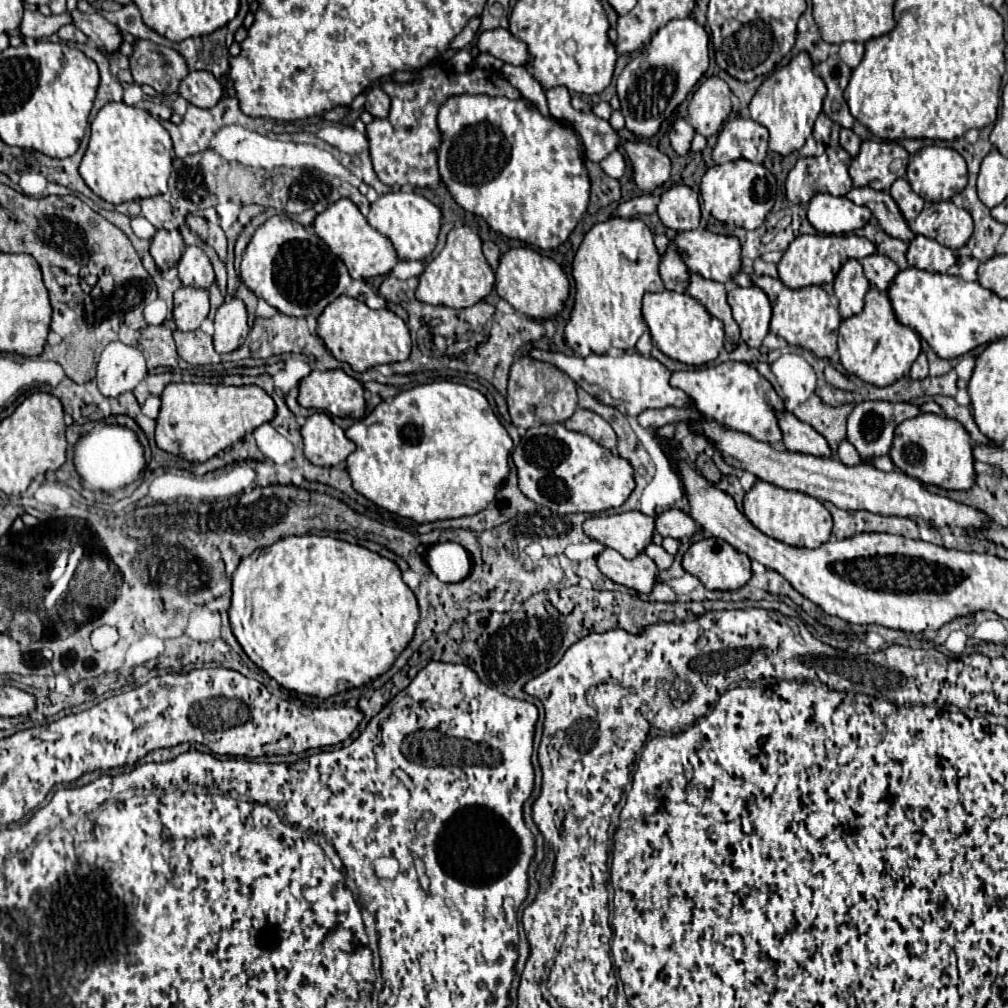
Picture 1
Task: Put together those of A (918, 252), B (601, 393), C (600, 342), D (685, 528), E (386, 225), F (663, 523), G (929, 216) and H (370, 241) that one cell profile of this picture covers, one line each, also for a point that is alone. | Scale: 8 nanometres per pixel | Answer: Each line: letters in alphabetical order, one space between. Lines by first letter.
A
B
C
D F
E
G
H

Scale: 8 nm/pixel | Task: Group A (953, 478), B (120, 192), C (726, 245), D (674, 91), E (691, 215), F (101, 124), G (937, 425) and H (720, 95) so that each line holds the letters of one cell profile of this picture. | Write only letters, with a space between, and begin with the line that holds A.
A G
B F
C
D
E
H

